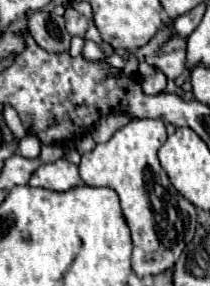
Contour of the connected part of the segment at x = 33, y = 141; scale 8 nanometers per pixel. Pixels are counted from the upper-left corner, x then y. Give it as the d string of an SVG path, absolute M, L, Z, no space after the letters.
M31 133L19 141L19 153L27 159L37 159L41 153L41 143Z

